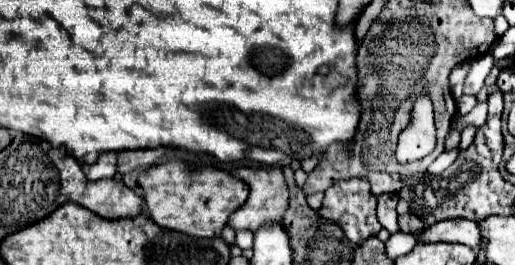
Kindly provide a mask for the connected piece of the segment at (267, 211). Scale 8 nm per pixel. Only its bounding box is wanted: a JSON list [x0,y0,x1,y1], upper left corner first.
[227,167,289,231]

